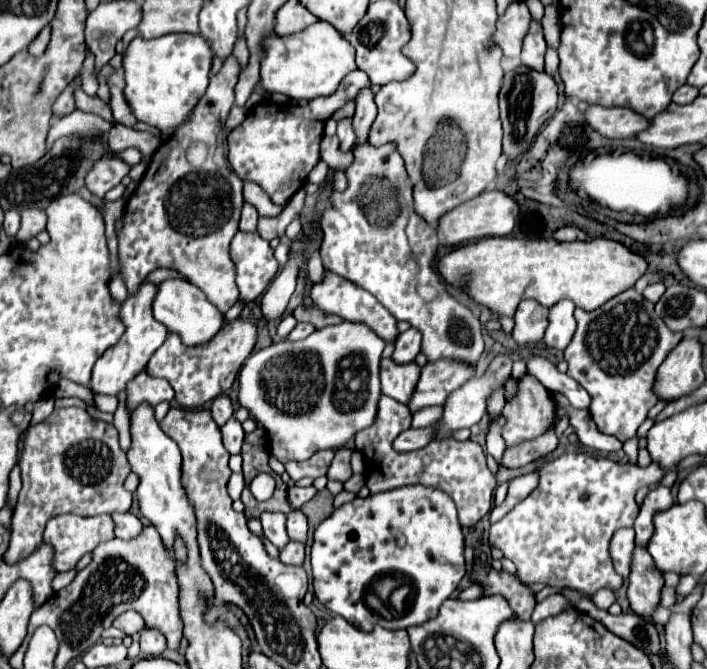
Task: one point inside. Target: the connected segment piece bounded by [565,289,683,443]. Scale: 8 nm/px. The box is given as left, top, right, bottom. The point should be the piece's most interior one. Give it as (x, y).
(615, 352)

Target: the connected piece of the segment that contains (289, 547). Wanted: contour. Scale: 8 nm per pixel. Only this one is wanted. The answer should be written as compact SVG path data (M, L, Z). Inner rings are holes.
M289 541L281 551L279 551L279 559L287 565L301 565L303 563L303 543L299 541Z

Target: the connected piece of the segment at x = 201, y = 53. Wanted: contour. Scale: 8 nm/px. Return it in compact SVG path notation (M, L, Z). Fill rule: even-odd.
M171 33L151 41L135 37L123 53L125 97L135 117L159 129L163 139L175 135L207 89L211 63L213 49L199 33Z

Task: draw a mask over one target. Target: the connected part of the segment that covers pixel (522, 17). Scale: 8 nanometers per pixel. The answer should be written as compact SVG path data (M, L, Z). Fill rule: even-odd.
M515 1L503 17L497 21L495 41L503 49L503 55L509 59L517 59L523 47L523 39L531 25L531 13L525 1Z

